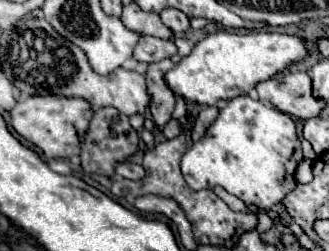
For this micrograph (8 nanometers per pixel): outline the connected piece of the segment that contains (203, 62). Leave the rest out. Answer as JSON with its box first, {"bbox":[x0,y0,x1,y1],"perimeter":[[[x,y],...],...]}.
{"bbox":[168,31,306,105],"perimeter":[[[216,31],[194,45],[192,53],[184,57],[172,71],[168,71],[168,85],[176,95],[200,105],[216,105],[220,99],[234,99],[246,95],[260,81],[272,79],[288,65],[306,57],[306,43],[298,35],[286,33],[228,33]]]}

